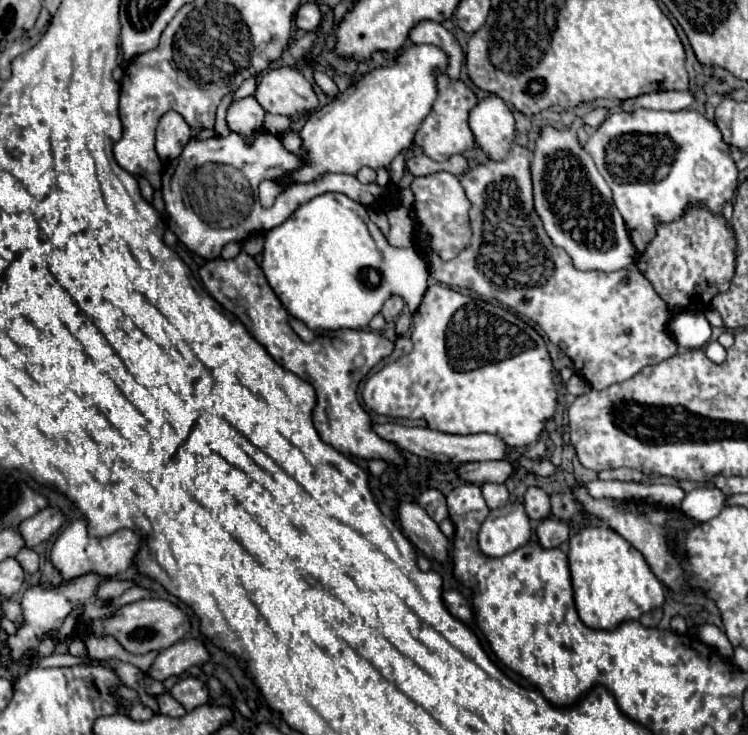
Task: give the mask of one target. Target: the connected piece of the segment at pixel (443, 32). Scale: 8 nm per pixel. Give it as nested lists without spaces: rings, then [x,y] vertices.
[[[430,20],[420,22],[418,26],[412,28],[410,42],[414,42],[414,44],[434,44],[434,46],[442,48],[448,56],[448,76],[458,78],[460,68],[464,64],[464,54],[462,54],[462,48],[460,48],[456,36],[450,30],[446,30],[442,24],[430,22]]]

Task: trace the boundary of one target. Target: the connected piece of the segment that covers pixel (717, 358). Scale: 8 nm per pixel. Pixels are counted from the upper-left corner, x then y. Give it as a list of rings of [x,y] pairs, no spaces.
[[[708,342],[708,346],[706,346],[706,356],[712,360],[712,362],[722,362],[724,358],[726,358],[726,350],[724,350],[724,346],[720,346],[718,342]]]

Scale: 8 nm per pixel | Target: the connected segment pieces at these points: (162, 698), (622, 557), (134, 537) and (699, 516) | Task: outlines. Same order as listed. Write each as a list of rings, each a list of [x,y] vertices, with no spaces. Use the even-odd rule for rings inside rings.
[[[160,694],[160,696],[154,696],[156,702],[158,702],[158,708],[160,708],[160,714],[166,714],[166,716],[184,716],[184,706],[172,698],[172,694]]]
[[[590,526],[572,536],[568,566],[576,610],[588,628],[612,630],[622,622],[638,620],[642,614],[662,608],[666,602],[664,586],[652,574],[644,556],[608,526]]]
[[[78,518],[78,520],[70,522],[68,528],[54,542],[52,564],[54,564],[54,568],[60,570],[60,576],[64,580],[72,580],[86,572],[96,572],[100,576],[116,576],[116,574],[124,572],[128,566],[132,566],[142,540],[144,538],[136,532],[114,532],[106,538],[88,536],[88,522],[84,518]]]
[[[696,488],[688,492],[686,506],[690,512],[684,514],[696,522],[706,522],[720,514],[720,510],[724,508],[724,500],[726,496],[718,488]]]

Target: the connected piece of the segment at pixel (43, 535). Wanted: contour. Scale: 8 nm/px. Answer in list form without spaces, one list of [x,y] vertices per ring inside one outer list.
[[[48,506],[40,510],[36,516],[24,520],[24,524],[20,524],[20,534],[24,536],[26,546],[34,548],[36,544],[46,542],[52,534],[56,534],[62,524],[64,524],[62,510]]]

